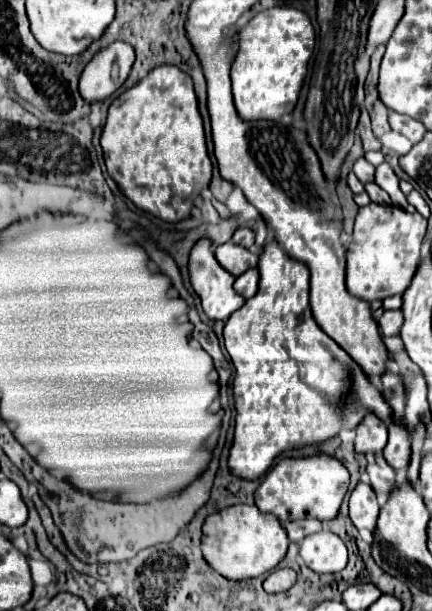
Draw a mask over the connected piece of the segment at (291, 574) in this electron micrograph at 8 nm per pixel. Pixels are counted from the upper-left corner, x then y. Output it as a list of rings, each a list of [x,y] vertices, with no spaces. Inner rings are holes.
[[[274,569],[264,581],[264,591],[266,593],[288,591],[294,583],[296,583],[296,571],[292,571],[292,569]]]

